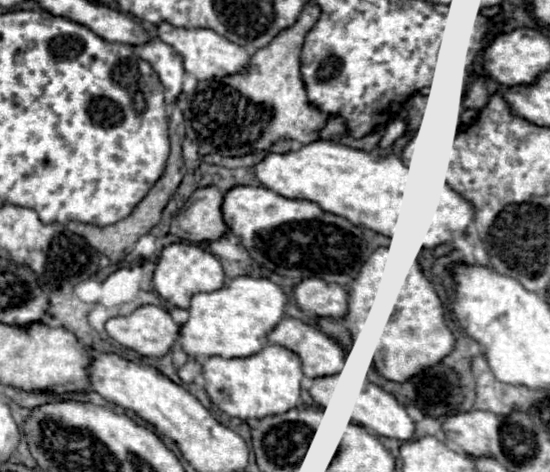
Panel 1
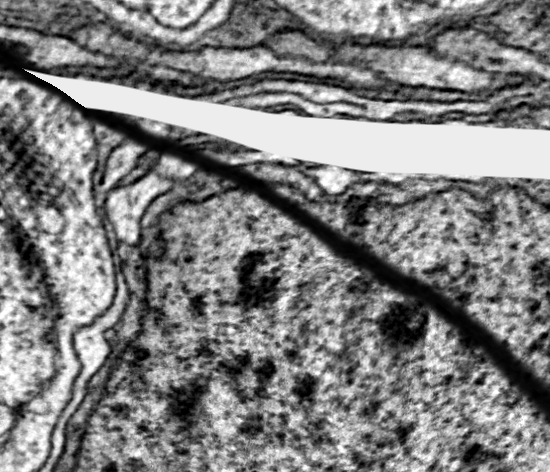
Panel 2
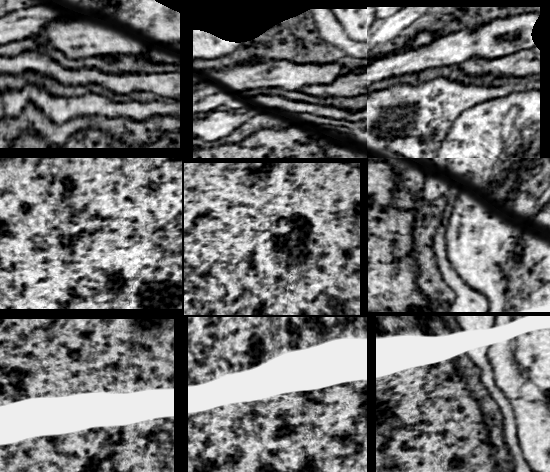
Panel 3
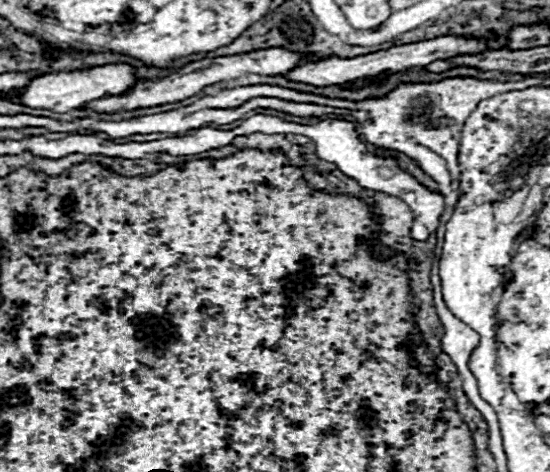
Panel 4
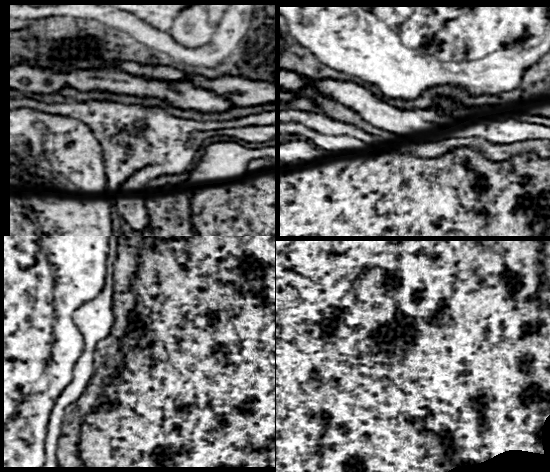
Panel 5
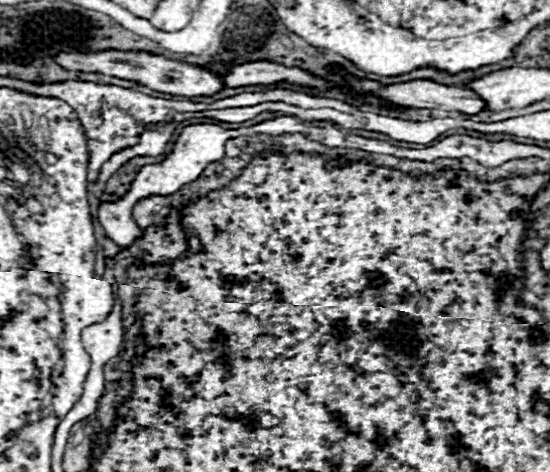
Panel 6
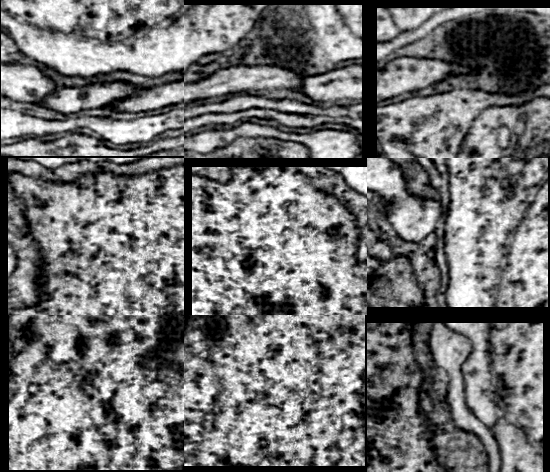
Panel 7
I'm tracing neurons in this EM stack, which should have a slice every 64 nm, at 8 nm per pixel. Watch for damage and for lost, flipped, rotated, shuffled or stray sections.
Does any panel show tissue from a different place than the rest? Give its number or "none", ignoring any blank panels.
1

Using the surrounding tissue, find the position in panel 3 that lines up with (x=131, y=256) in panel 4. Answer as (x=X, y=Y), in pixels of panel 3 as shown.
(x=133, y=231)

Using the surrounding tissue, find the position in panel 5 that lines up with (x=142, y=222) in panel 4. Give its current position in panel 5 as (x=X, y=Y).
(x=409, y=212)

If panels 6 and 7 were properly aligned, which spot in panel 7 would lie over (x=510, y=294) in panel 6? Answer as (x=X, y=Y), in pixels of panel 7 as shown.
(x=37, y=294)

